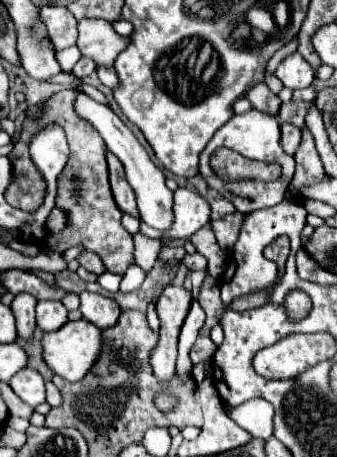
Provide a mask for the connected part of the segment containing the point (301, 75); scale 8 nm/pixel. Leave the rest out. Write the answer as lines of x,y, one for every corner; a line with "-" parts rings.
294,52
280,62
276,76
282,80
286,88
298,90
298,88
306,88
312,84
314,68
298,52

